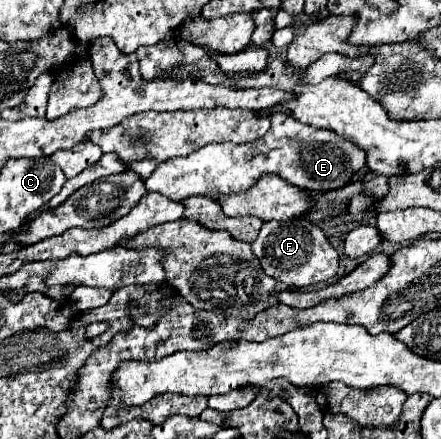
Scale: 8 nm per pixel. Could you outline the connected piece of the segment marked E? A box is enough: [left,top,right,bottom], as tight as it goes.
[144,111,366,203]

